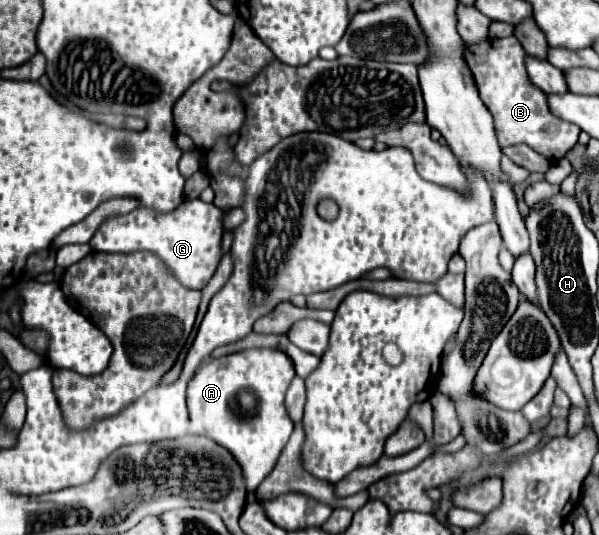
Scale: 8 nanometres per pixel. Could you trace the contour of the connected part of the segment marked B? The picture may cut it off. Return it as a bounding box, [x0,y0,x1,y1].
[464,35,580,161]

